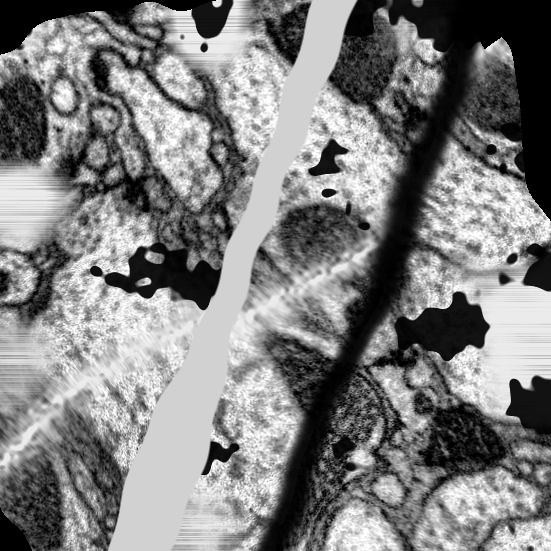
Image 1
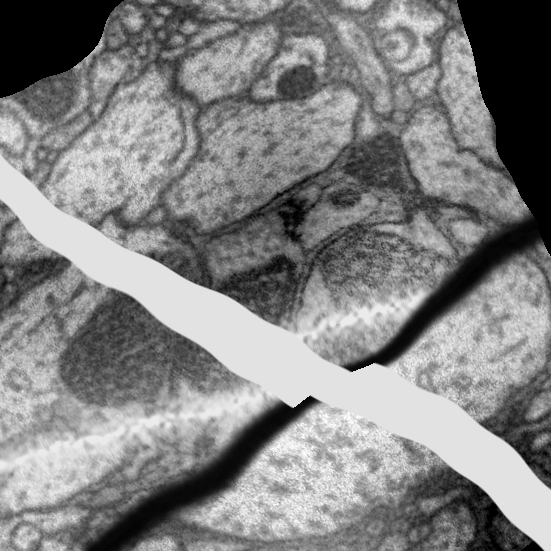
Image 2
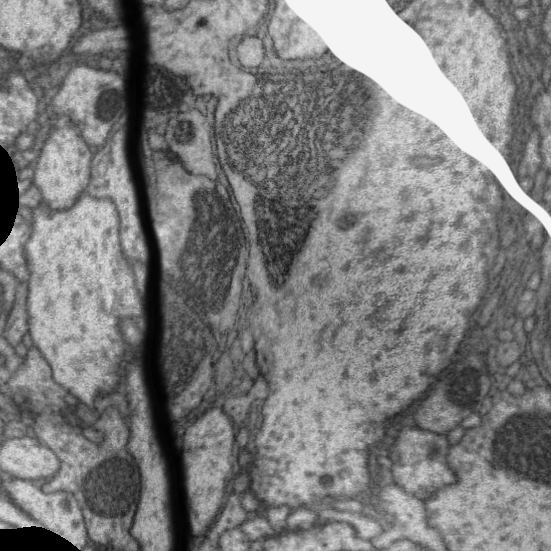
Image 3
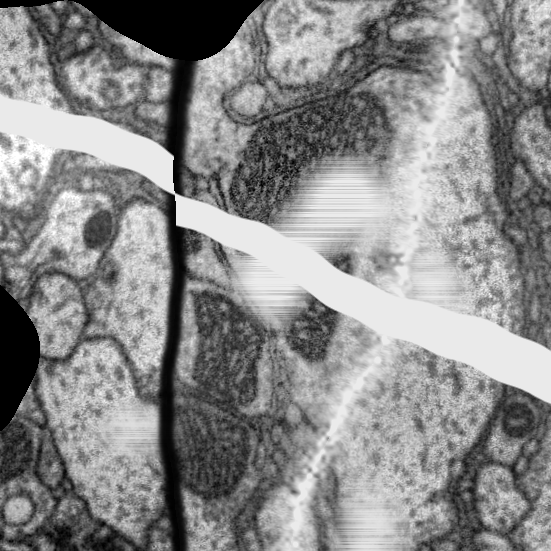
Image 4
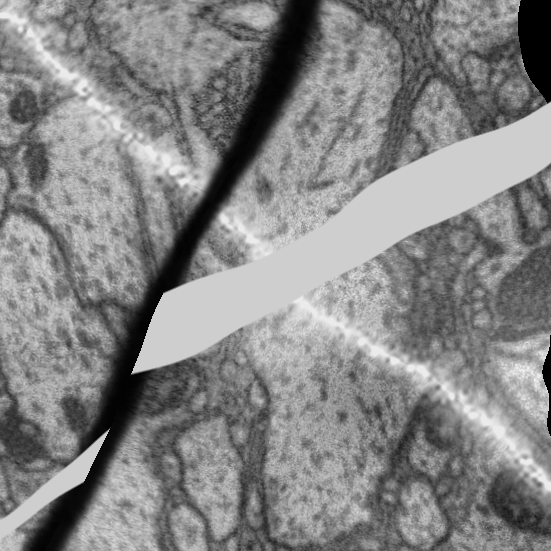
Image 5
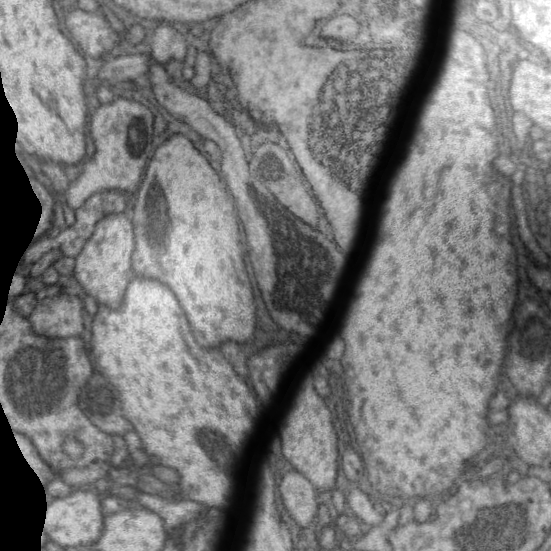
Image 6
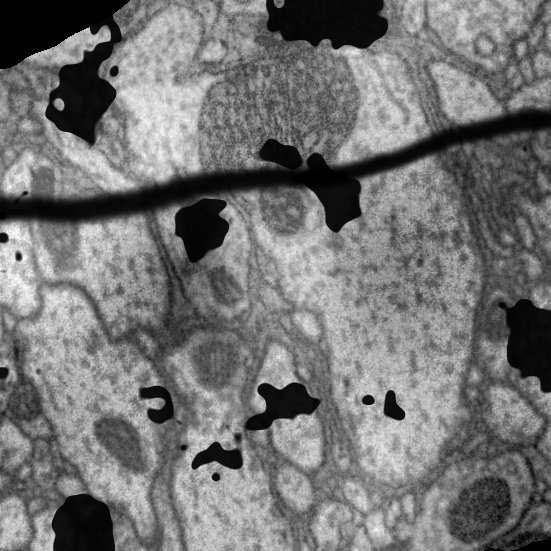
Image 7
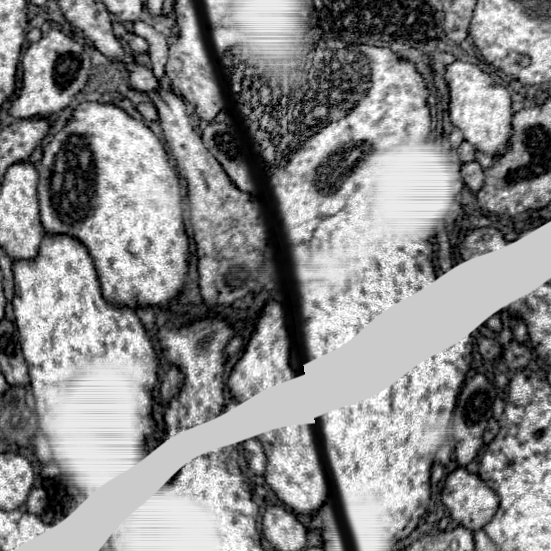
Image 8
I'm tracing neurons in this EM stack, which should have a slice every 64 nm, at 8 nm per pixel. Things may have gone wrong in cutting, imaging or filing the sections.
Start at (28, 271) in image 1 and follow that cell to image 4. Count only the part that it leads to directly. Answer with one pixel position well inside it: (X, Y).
(500, 506)

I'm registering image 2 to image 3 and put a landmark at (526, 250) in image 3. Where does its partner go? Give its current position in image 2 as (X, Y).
(376, 546)

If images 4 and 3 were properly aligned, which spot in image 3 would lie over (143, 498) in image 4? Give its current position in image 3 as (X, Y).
(105, 373)

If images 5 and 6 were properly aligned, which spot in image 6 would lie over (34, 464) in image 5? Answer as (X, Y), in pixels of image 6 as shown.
(191, 509)

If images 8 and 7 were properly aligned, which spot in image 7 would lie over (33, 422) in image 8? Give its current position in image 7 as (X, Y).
(65, 471)

